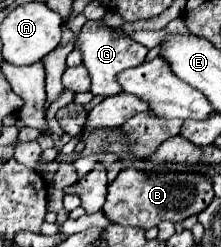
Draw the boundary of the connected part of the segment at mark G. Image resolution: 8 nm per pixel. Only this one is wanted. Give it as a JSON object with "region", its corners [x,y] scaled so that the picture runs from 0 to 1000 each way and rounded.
{"region":[[[448,97],[439,121],[376,105],[367,138],[348,146],[339,194],[357,194],[376,211],[376,259],[403,283],[403,308],[412,308],[412,372],[448,381],[448,389],[538,381],[548,348],[529,332],[529,300],[575,283],[575,275],[647,259],[656,235],[665,235],[665,211],[674,211],[656,186],[638,186],[638,178],[620,178],[620,170],[566,154],[566,146],[520,138],[502,113],[475,113],[457,97]]]}

